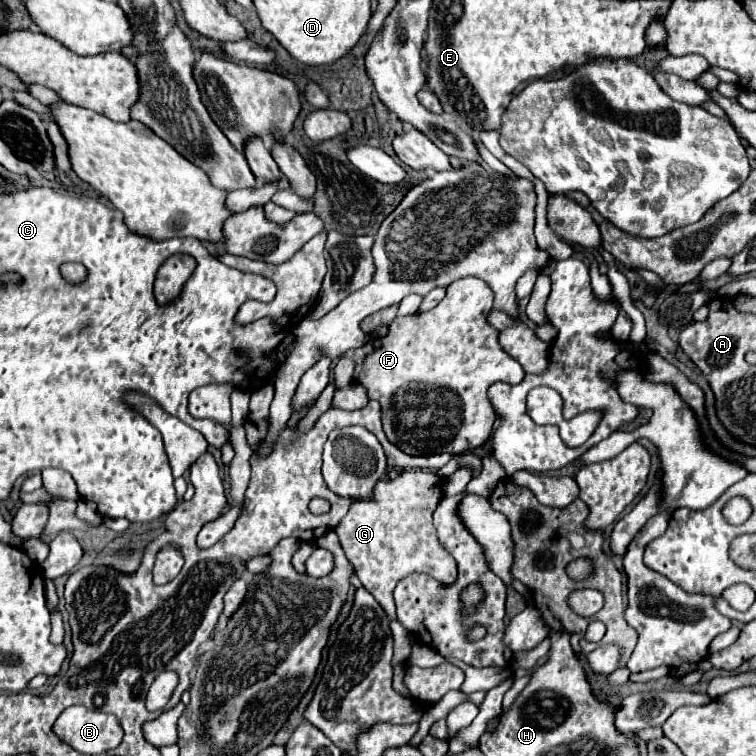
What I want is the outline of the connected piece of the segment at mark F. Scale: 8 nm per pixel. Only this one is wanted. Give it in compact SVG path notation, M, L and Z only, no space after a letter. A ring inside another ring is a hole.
M458 279L448 285L446 297L434 309L396 317L386 337L372 337L360 349L340 355L356 363L354 379L368 391L368 399L380 401L382 425L390 443L404 449L408 437L420 435L414 451L480 449L486 445L496 419L486 399L488 387L496 381L514 385L524 377L524 369L500 349L498 331L486 323L492 299L494 293L482 279ZM456 403L460 403L460 421L440 425L444 409L454 409Z

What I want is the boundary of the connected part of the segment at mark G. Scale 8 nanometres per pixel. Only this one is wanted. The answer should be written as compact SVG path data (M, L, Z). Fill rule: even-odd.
M404 471L396 479L380 479L372 497L354 501L346 517L334 529L358 579L390 619L396 617L392 591L402 577L410 573L426 573L445 586L457 578L456 561L438 543L436 529L432 525L432 513L440 499L440 477L436 477L436 473Z

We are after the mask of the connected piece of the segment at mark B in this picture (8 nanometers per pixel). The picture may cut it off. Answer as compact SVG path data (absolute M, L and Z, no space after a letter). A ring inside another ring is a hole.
M74 705L64 709L54 723L54 733L78 753L102 755L122 741L122 727L114 715Z

